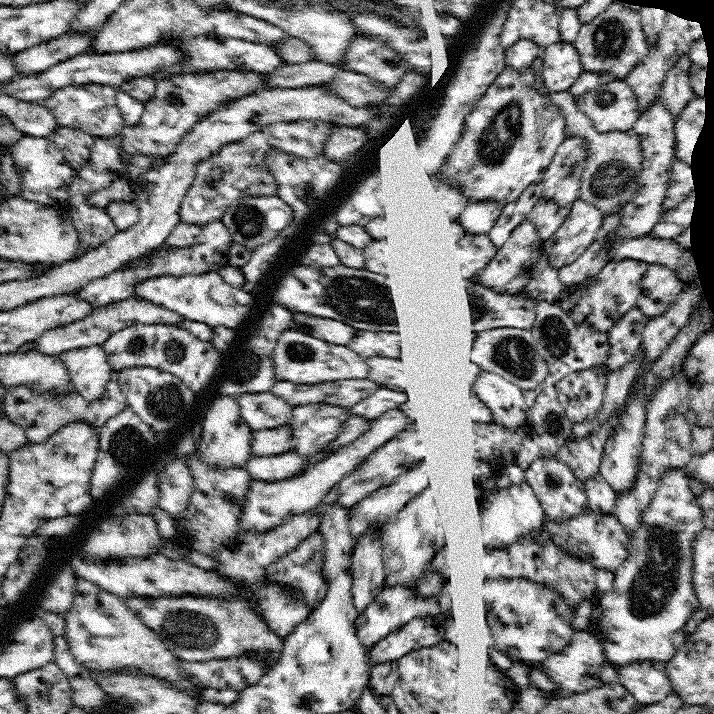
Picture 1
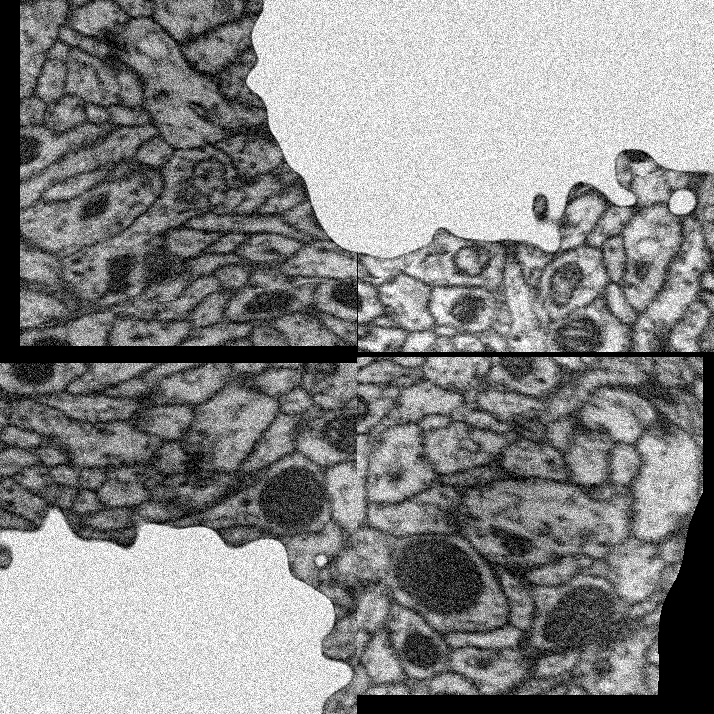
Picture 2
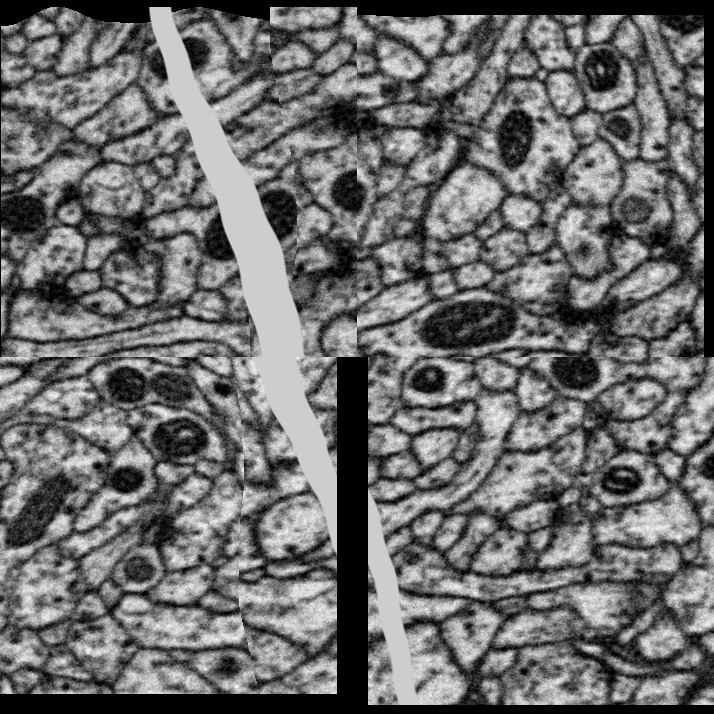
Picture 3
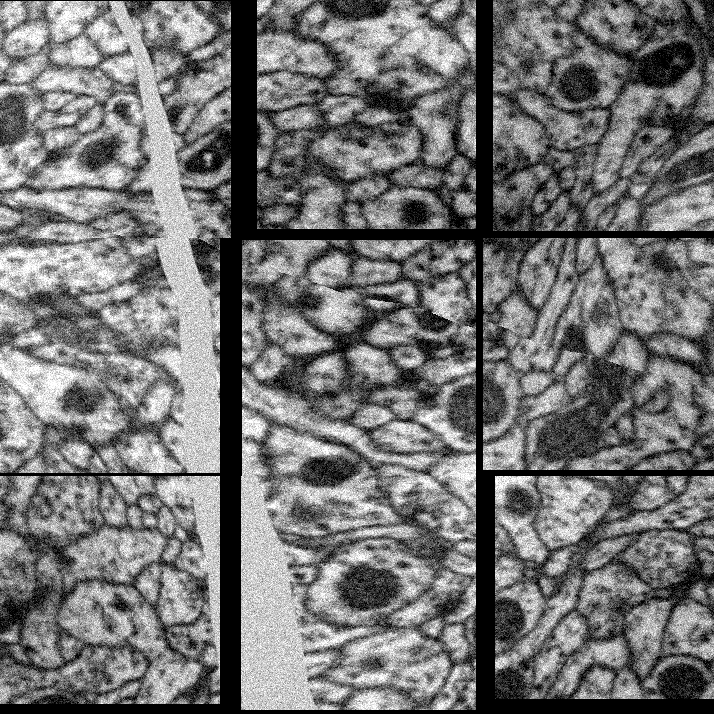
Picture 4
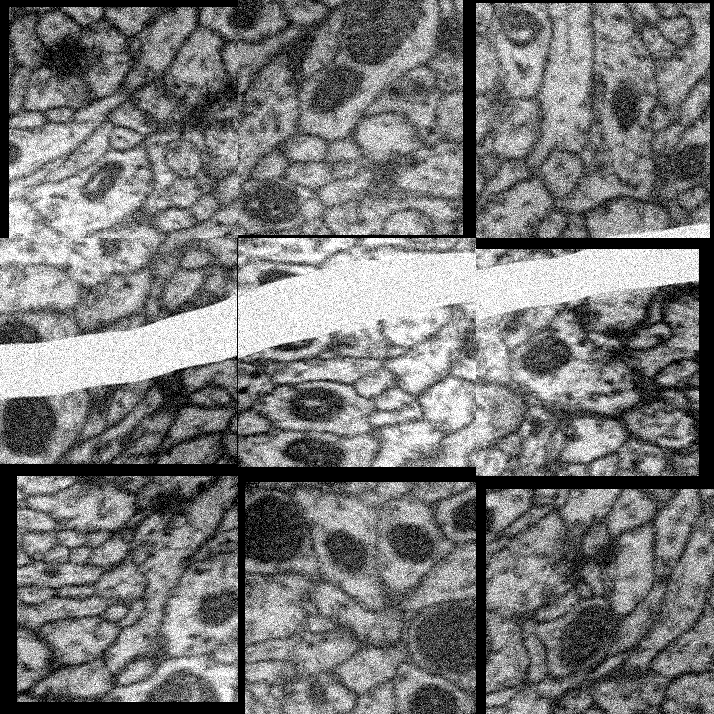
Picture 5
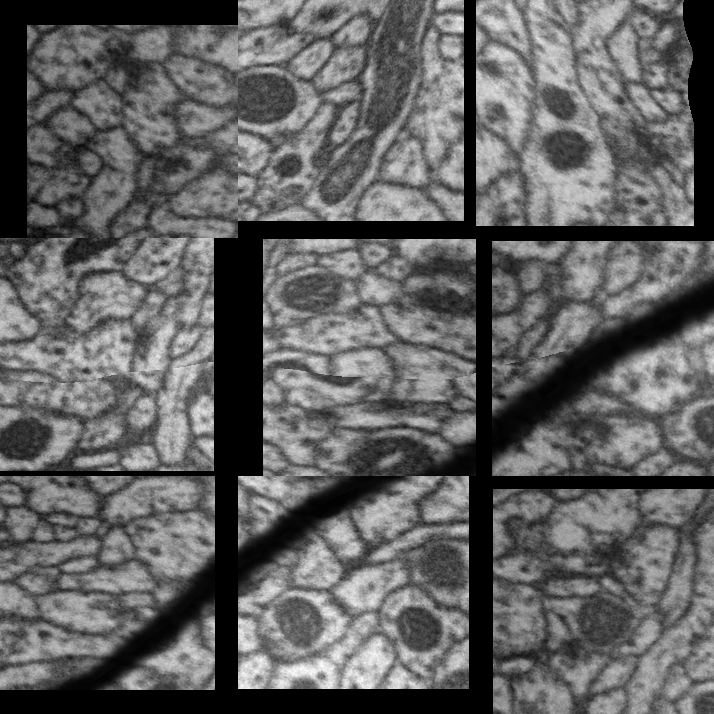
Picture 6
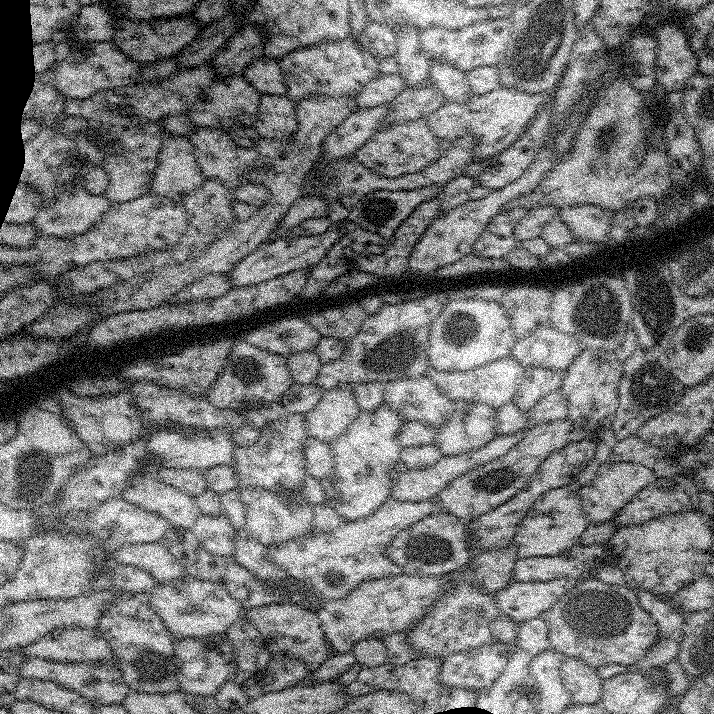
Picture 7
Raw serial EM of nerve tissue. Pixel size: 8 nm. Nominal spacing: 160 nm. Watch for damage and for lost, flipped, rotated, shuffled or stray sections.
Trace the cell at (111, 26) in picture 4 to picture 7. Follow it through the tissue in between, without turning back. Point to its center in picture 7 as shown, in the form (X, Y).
(267, 76)

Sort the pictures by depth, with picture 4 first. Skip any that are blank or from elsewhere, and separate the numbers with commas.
4, 6, 5, 2, 7, 1, 3

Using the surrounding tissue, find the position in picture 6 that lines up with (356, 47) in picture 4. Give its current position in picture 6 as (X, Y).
(256, 144)

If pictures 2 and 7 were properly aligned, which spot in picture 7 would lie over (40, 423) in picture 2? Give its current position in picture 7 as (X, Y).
(184, 443)

